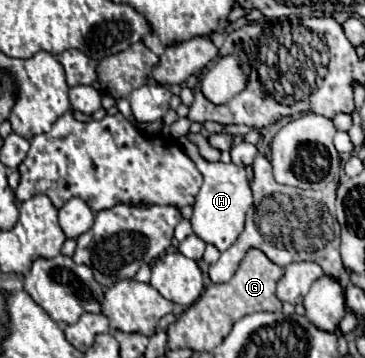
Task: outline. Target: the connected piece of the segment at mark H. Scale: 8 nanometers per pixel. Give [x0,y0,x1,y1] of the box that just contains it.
[178,136,253,252]

